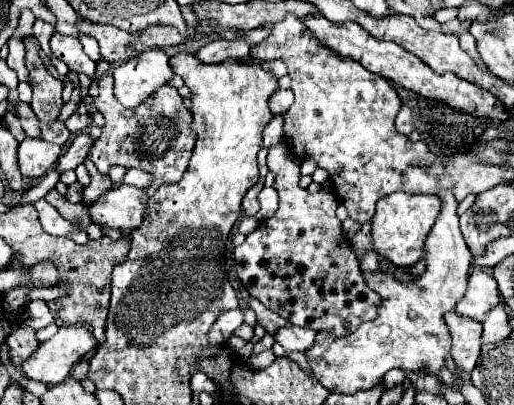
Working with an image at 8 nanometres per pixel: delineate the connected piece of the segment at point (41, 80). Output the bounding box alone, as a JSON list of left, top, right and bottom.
[24,35,64,121]

